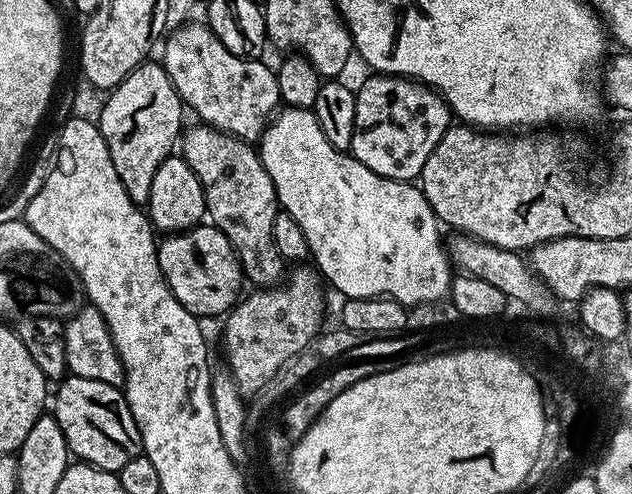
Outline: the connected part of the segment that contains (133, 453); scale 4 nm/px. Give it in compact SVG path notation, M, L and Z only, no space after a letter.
M72 374L66 375L56 388L57 397L51 400L51 415L63 430L70 453L80 463L104 472L118 473L131 462L131 458L142 455L139 426L135 426L135 418L121 388Z

